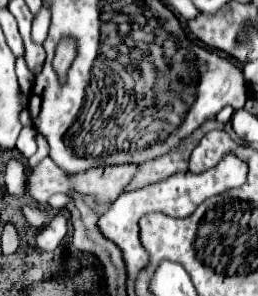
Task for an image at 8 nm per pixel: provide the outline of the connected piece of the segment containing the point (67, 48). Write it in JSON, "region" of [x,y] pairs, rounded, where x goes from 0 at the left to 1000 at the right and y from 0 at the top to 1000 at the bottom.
{"region":[[[260,125],[244,139],[229,139],[229,152],[213,166],[213,199],[205,199],[205,233],[221,240],[229,274],[244,274],[260,260],[260,240],[291,193],[298,193],[298,145]]]}

